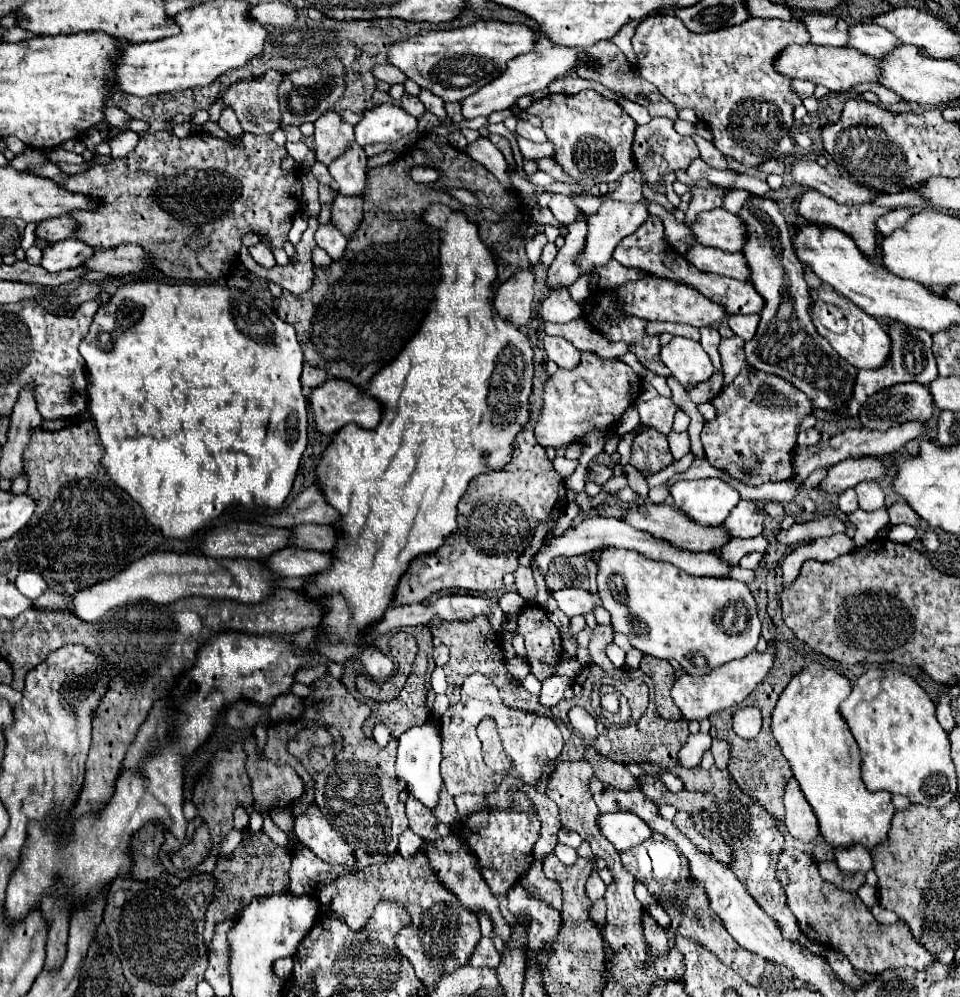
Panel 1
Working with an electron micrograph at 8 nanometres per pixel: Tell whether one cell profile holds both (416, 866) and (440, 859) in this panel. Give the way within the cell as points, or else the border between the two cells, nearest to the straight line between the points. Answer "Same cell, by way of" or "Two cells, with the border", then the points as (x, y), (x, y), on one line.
Two cells, with the border (424, 850), (435, 877), (448, 890), (451, 890), (469, 911), (474, 912)

